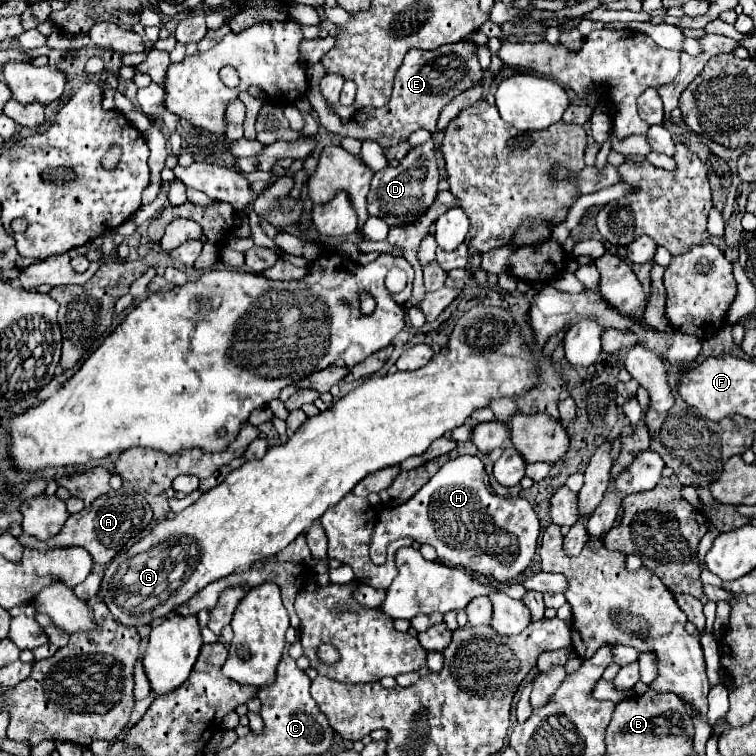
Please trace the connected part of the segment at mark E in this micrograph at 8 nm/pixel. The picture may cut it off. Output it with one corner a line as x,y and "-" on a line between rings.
457,41
451,45
437,47
433,51
417,51
411,49
401,67
395,73
395,87
391,101
379,109
359,109
345,125
343,137
355,137
359,141
371,139
377,141
383,149
389,149
401,141
405,141
415,129
427,129
435,133
437,117
441,109
459,93
473,87
481,81
483,69
477,61
477,45
467,41

